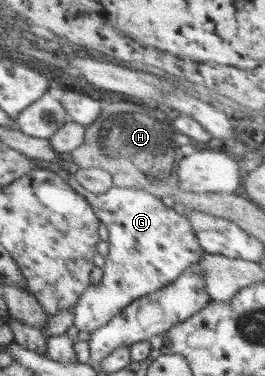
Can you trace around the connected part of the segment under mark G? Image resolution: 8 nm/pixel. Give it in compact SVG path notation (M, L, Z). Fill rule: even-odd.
M72 176L66 182L93 208L94 214L100 223L108 230L109 253L105 256L103 279L98 284L91 284L89 289L82 293L76 306L73 308L74 326L92 334L97 328L105 327L119 312L126 308L132 301L156 292L174 282L191 264L199 262L204 250L194 238L192 225L186 215L179 214L172 207L163 205L161 199L139 188L122 188L114 185L102 194L94 194L80 186Z

